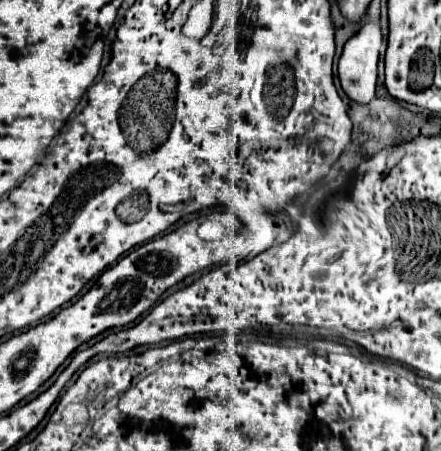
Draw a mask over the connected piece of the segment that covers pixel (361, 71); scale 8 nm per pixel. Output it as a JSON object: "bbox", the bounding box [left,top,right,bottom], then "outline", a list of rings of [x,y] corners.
{"bbox":[338,21,380,103],"outline":[[[380,21],[364,23],[362,29],[344,45],[338,61],[338,77],[346,95],[356,103],[370,103],[374,99],[380,45]]]}

